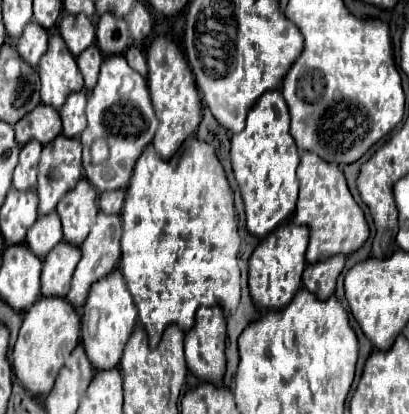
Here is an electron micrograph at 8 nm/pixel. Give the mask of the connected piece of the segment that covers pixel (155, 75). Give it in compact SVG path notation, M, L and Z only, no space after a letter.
M169 36L155 38L147 50L147 64L149 64L149 76L147 76L149 94L151 94L151 100L155 106L155 114L159 118L159 128L153 138L153 146L163 158L173 158L173 154L179 150L181 142L185 142L185 138L193 136L201 122L201 98L199 98L199 92L195 86L193 72L187 64L179 44L173 42L173 38L169 38Z

